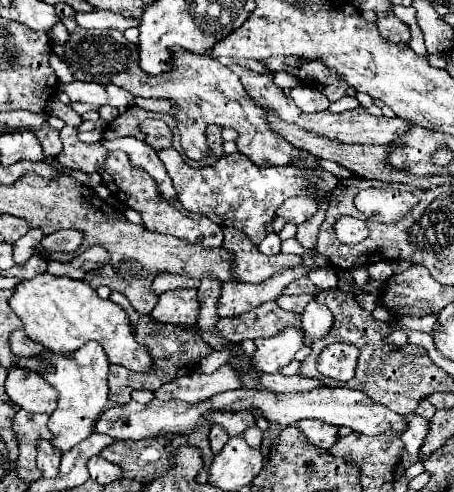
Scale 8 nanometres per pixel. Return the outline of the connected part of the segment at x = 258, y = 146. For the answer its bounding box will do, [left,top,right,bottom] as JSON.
[62,26,302,166]

